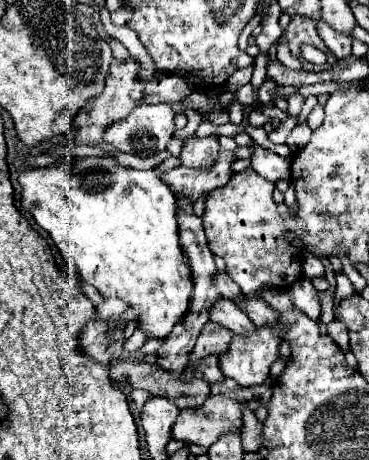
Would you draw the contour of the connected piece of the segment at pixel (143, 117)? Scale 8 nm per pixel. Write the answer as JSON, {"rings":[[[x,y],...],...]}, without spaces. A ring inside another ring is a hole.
{"rings":[[[141,104],[123,124],[111,124],[103,140],[121,152],[145,158],[165,150],[173,134],[173,110],[155,110],[155,106]]]}

